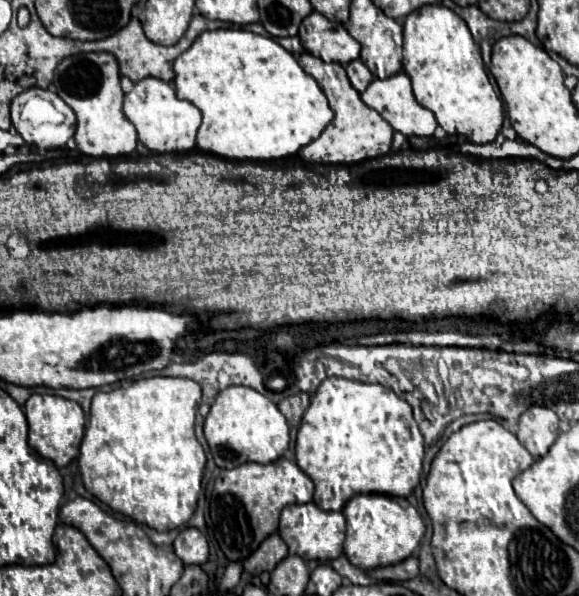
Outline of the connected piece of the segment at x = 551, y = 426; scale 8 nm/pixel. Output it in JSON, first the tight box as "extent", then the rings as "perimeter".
{"extent":[516,406,558,458],"perimeter":[[[530,406],[520,418],[516,436],[534,458],[542,458],[558,434],[558,416],[546,406]]]}

